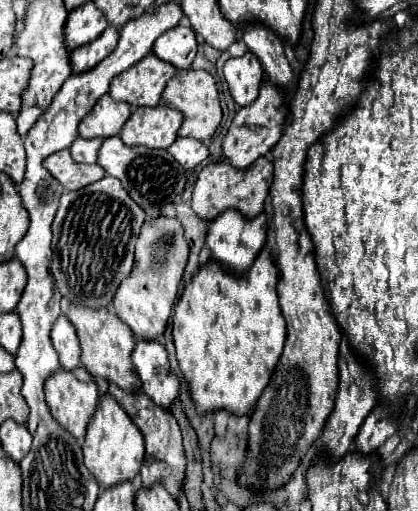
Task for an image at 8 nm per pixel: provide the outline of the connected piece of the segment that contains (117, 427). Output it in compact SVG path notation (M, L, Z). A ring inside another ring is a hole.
M102 395L98 409L88 423L88 435L84 439L82 451L88 471L96 477L102 489L108 489L124 481L134 481L134 477L140 473L144 463L144 437L128 413L124 413L124 409L112 397Z

